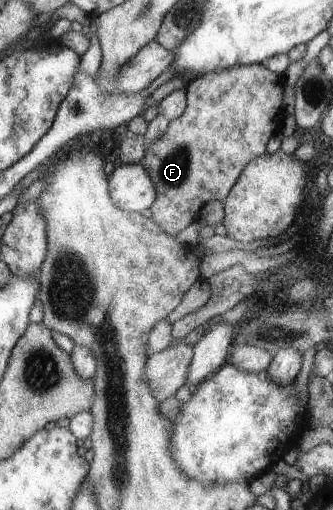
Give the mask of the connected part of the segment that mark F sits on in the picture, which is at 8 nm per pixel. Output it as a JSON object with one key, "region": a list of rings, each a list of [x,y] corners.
{"region":[[[264,63],[250,65],[244,64],[206,75],[196,76],[187,86],[185,86],[185,92],[187,93],[187,106],[184,113],[169,123],[162,138],[157,139],[147,149],[146,155],[141,159],[140,163],[140,165],[149,172],[150,179],[152,179],[154,189],[157,192],[156,198],[153,199],[152,205],[149,207],[152,212],[150,218],[154,220],[154,223],[158,224],[158,227],[161,228],[163,232],[174,237],[176,237],[183,229],[186,229],[186,227],[188,227],[188,225],[200,215],[202,209],[209,201],[224,201],[228,197],[230,190],[233,189],[238,182],[238,179],[240,179],[242,173],[244,173],[245,167],[248,166],[250,162],[254,161],[258,155],[266,153],[266,143],[268,143],[268,139],[272,137],[272,133],[276,131],[276,127],[278,127],[276,115],[278,115],[278,111],[280,111],[280,107],[282,107],[284,79],[280,77],[280,74],[276,75],[276,73],[272,73],[271,70],[268,70]]]}

